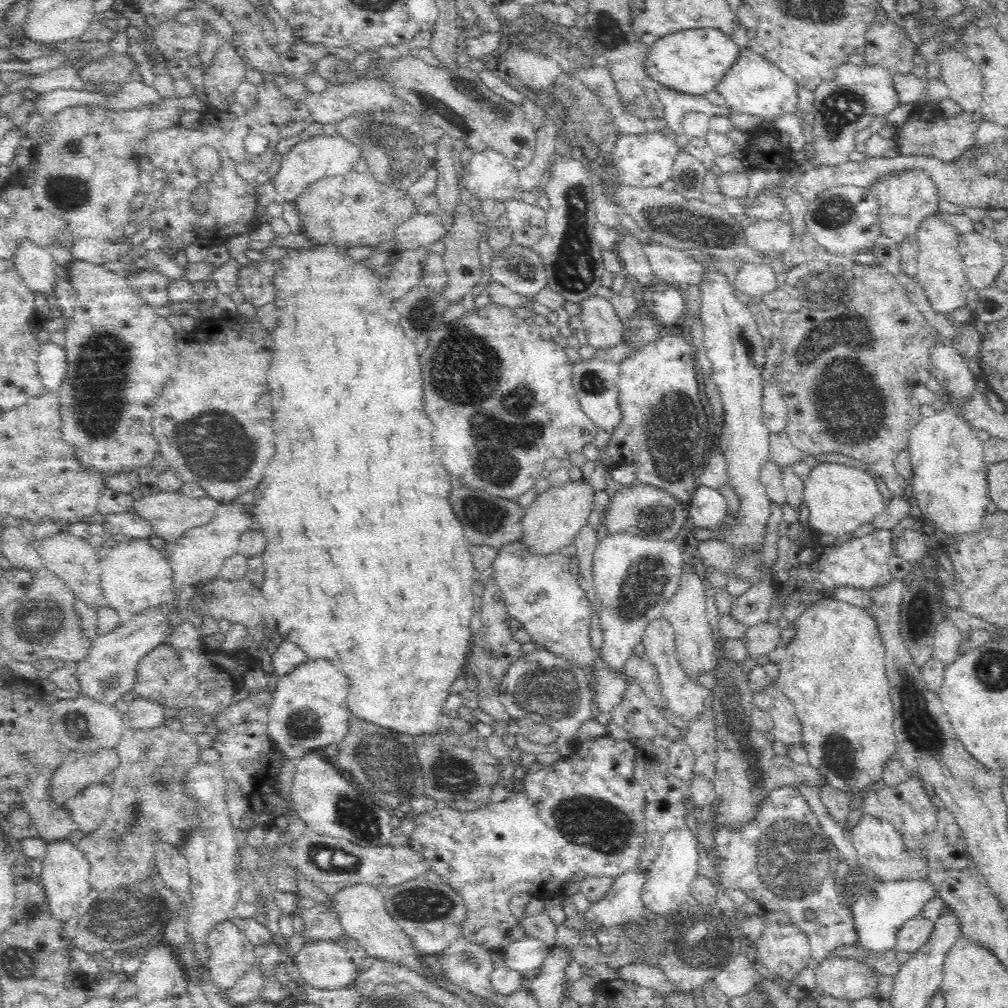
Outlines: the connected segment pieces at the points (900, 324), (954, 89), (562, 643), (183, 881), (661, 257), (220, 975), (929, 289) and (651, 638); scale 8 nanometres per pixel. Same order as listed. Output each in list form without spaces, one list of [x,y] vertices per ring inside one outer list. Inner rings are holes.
[[[855,264],[852,268],[854,273],[853,287],[855,290],[852,300],[842,307],[842,310],[823,312],[817,309],[801,308],[800,312],[790,312],[790,315],[783,322],[782,328],[777,331],[778,338],[782,345],[782,356],[779,363],[775,366],[775,372],[773,373],[776,378],[776,385],[780,389],[780,394],[784,398],[787,405],[787,426],[785,434],[789,436],[790,441],[794,444],[794,447],[800,451],[807,452],[812,455],[826,454],[831,452],[837,452],[837,454],[844,454],[850,458],[864,462],[874,471],[874,474],[884,482],[888,487],[892,495],[903,496],[909,492],[910,483],[904,477],[896,471],[895,458],[898,453],[902,450],[909,449],[909,437],[912,428],[922,420],[920,415],[919,405],[917,406],[904,406],[902,400],[906,402],[906,396],[910,394],[910,390],[906,388],[913,388],[915,384],[912,384],[912,376],[916,369],[926,369],[931,364],[931,348],[938,343],[938,345],[948,345],[948,347],[954,347],[964,358],[967,363],[972,362],[974,358],[979,356],[981,335],[976,330],[974,325],[974,319],[971,319],[965,323],[957,323],[958,334],[948,340],[942,332],[936,327],[932,326],[926,317],[921,312],[920,307],[917,307],[911,298],[908,296],[907,290],[899,283],[899,280],[888,273],[886,269],[878,267],[878,265],[866,265],[866,264]]]
[[[953,46],[941,52],[937,56],[940,64],[941,73],[939,77],[945,86],[949,88],[949,98],[952,98],[963,110],[963,112],[973,113],[980,110],[983,101],[982,93],[984,92],[984,78],[980,68],[966,56],[963,52],[956,50]]]
[[[516,541],[502,547],[492,562],[492,578],[499,587],[505,606],[511,617],[516,618],[531,637],[531,642],[550,652],[563,656],[568,662],[584,668],[589,680],[594,679],[595,706],[601,712],[611,712],[620,704],[627,685],[627,676],[612,675],[602,663],[599,650],[590,645],[590,621],[592,606],[577,575],[570,573],[569,558],[562,553],[550,555],[532,553],[524,541]]]
[[[168,843],[157,844],[155,859],[160,877],[171,891],[190,893],[193,890],[187,858],[178,848]]]
[[[643,243],[643,252],[647,256],[648,265],[657,276],[657,280],[676,285],[684,282],[688,285],[707,283],[707,267],[699,264],[684,253],[684,248],[675,249],[662,243]]]
[[[231,920],[223,921],[208,937],[209,976],[223,993],[230,990],[242,975],[258,964],[254,945]]]
[[[935,214],[928,216],[912,236],[917,250],[917,272],[914,278],[924,287],[929,303],[934,310],[949,316],[956,309],[968,304],[966,296],[971,288],[959,253],[961,236],[962,234],[958,234],[952,224],[946,224]]]
[[[663,616],[654,618],[646,626],[641,641],[645,646],[646,658],[654,665],[658,673],[663,696],[667,699],[667,708],[689,724],[692,718],[696,718],[696,714],[700,714],[704,710],[704,702],[712,698],[714,694],[713,690],[708,690],[708,688],[701,686],[700,683],[694,683],[686,677],[684,669],[680,667],[680,663],[676,658],[675,630],[667,618]]]

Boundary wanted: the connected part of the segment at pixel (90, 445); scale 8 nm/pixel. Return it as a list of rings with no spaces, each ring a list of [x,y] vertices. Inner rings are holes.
[[[75,259],[67,266],[68,279],[74,285],[76,289],[76,308],[73,311],[71,317],[67,318],[67,326],[65,328],[65,344],[62,346],[65,349],[65,355],[67,356],[68,366],[67,371],[58,390],[60,394],[60,407],[62,407],[62,433],[64,434],[64,440],[68,444],[74,447],[75,453],[79,456],[80,461],[88,467],[96,470],[96,472],[110,475],[111,473],[120,473],[124,471],[130,473],[131,471],[144,468],[149,465],[156,456],[159,454],[159,445],[153,434],[150,434],[150,428],[152,427],[152,406],[158,398],[158,394],[162,392],[162,386],[166,384],[166,380],[175,374],[175,371],[179,368],[179,350],[178,347],[174,348],[174,330],[172,326],[168,324],[166,318],[162,318],[162,315],[152,310],[152,306],[144,304],[144,299],[140,300],[141,295],[138,294],[136,289],[133,289],[130,282],[119,273],[115,273],[107,269],[104,265],[92,264],[84,262],[82,260]]]

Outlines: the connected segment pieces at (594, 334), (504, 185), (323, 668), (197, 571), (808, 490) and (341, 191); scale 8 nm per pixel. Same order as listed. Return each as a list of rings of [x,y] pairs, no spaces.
[[[594,295],[578,304],[589,344],[597,350],[616,348],[623,340],[625,327],[610,299]]]
[[[490,148],[474,151],[462,168],[459,188],[468,190],[478,200],[495,198],[507,201],[516,198],[519,169],[501,152]]]
[[[312,660],[296,668],[292,674],[281,676],[273,691],[273,704],[268,711],[268,732],[276,747],[284,751],[288,746],[321,750],[340,742],[348,732],[350,710],[346,696],[350,678],[342,676],[328,660]]]
[[[219,504],[215,517],[208,524],[187,530],[176,544],[172,545],[168,560],[173,570],[173,588],[182,590],[190,584],[196,587],[206,585],[220,576],[224,560],[237,553],[240,534],[256,526],[256,522],[252,522],[252,514],[246,512],[246,508],[248,506],[244,504]]]
[[[837,462],[821,463],[803,478],[803,500],[809,508],[809,526],[817,530],[816,536],[831,535],[840,538],[848,535],[859,526],[871,522],[875,516],[882,514],[887,505],[878,486],[866,470],[846,466]]]
[[[354,170],[344,176],[332,176],[314,182],[295,200],[295,204],[298,204],[297,212],[308,238],[314,238],[316,242],[334,238],[336,242],[342,240],[342,246],[346,240],[346,248],[376,246],[384,240],[392,241],[396,228],[422,210],[408,191],[398,188],[394,180],[380,183],[372,174],[360,174]]]

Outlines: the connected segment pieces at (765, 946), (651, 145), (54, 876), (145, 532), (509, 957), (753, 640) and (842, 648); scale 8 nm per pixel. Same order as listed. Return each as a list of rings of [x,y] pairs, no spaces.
[[[765,924],[758,951],[765,967],[789,981],[807,968],[812,958],[809,938],[796,924]]]
[[[660,130],[646,131],[639,134],[620,135],[610,162],[616,167],[617,176],[624,185],[646,188],[646,186],[661,186],[671,178],[674,159],[678,154],[681,143],[673,137],[667,137]]]
[[[59,839],[56,842],[47,843],[42,865],[41,884],[44,886],[52,917],[68,922],[75,916],[78,905],[87,898],[92,889],[89,880],[90,861],[77,846],[74,847],[67,839]]]
[[[129,510],[118,514],[103,515],[103,525],[107,534],[124,534],[132,539],[150,539],[155,536],[148,520]]]
[[[524,937],[522,940],[507,941],[499,954],[506,954],[506,963],[510,969],[524,973],[541,968],[551,949],[540,939]]]
[[[766,621],[753,627],[748,627],[743,636],[743,642],[748,651],[748,656],[758,658],[772,652],[776,645],[780,645],[780,625],[775,622]]]
[[[832,596],[809,603],[804,608],[804,612],[800,612],[800,616],[790,624],[796,628],[797,633],[792,641],[785,645],[786,654],[781,662],[777,664],[779,677],[775,680],[777,688],[793,702],[796,717],[802,723],[803,743],[805,744],[803,748],[809,757],[808,764],[822,772],[830,786],[841,788],[842,790],[850,790],[852,788],[853,792],[857,792],[859,788],[867,787],[881,780],[886,761],[897,754],[892,724],[892,720],[894,720],[893,702],[889,695],[889,683],[886,674],[885,646],[878,628],[878,623],[870,614],[871,612],[866,612],[864,608],[853,606],[852,604],[842,602],[842,600],[834,600]]]

